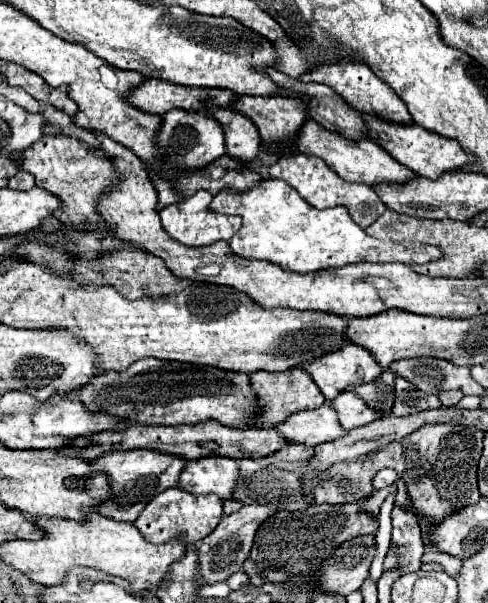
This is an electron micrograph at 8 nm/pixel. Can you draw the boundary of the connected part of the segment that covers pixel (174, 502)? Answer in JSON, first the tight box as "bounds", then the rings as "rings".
{"bounds":[135,486,223,544],"rings":[[[179,486],[167,488],[165,492],[157,494],[139,514],[135,520],[135,526],[143,532],[143,536],[149,542],[165,542],[173,536],[185,534],[185,540],[189,544],[205,538],[223,518],[223,502],[217,494],[205,494],[205,496],[193,496],[187,490],[181,490]]]}

